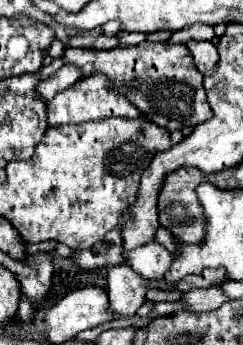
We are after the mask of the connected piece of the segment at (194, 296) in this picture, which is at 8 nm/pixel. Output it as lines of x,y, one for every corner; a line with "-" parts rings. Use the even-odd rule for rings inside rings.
207,287
207,289
191,289
187,293
181,295
179,303
183,305
185,311
213,311
217,307
221,307
227,301
227,297
223,295
223,291
219,287

